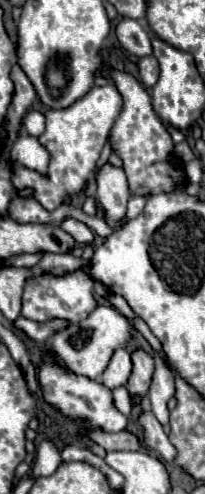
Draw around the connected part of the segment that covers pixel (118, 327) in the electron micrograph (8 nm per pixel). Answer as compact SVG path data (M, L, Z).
M98 305L86 319L72 323L72 325L64 327L62 331L54 333L52 345L54 345L54 353L60 357L60 361L66 367L76 371L78 375L96 379L106 369L114 351L120 347L128 347L128 343L132 339L132 331L134 331L132 321L128 317L124 317L118 309L114 309L110 305Z

